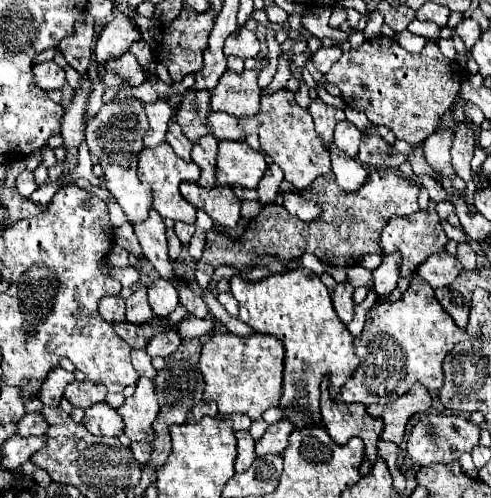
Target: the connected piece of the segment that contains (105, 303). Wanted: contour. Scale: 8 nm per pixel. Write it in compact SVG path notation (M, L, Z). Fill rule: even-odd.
M120 295L118 297L104 297L100 301L98 311L110 323L112 321L124 321L126 319L126 303L124 303L124 299Z

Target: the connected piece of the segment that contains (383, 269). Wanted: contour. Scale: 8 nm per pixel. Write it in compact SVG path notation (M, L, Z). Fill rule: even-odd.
M398 251L382 257L382 265L374 271L374 291L378 295L388 295L396 289L400 279L400 263L402 255Z

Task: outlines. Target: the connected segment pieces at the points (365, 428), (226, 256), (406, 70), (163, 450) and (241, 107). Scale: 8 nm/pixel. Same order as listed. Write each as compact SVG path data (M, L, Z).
M324 377L322 385L322 397L320 397L320 413L322 413L322 425L326 427L328 435L334 443L344 445L352 437L360 437L366 445L364 455L364 469L362 475L368 473L376 461L376 445L382 433L382 419L372 419L366 413L366 407L362 403L338 403L328 393L328 379Z
M378 169L370 171L366 183L354 193L342 191L336 185L334 173L330 171L328 175L318 177L306 191L302 191L302 197L322 207L320 219L302 221L298 217L292 217L282 205L268 203L264 205L260 215L250 221L248 229L238 239L210 229L206 235L202 259L196 263L196 283L200 285L200 289L208 287L208 281L216 267L232 265L236 269L250 269L252 259L264 253L278 255L280 259L296 259L302 253L314 253L322 263L330 267L348 269L356 265L366 253L382 253L380 233L392 215L412 215L420 209L418 185L410 183L402 175Z
M380 35L366 39L358 49L344 53L326 73L326 81L342 91L342 99L352 109L366 113L372 123L392 129L396 139L416 145L436 131L440 117L456 103L462 69L456 61L452 65L452 61L440 53L438 43L430 43L422 53L414 55L402 49L396 39Z
M184 339L182 345L166 357L166 367L162 371L158 371L154 383L156 383L156 397L160 403L160 413L154 421L154 435L156 439L152 441L153 453L150 458L150 463L157 471L168 458L170 454L170 435L168 435L168 427L174 423L184 423L188 411L194 407L194 399L202 399L202 373L198 367L198 359L200 359L200 347L202 341L198 339Z
M268 57L260 59L252 71L234 73L226 71L218 85L210 91L210 107L214 111L224 111L232 117L250 117L260 107L260 87L258 73L268 65Z

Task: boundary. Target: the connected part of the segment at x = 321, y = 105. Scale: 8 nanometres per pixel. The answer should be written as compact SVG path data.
M312 99L308 111L310 111L310 115L314 117L314 125L316 125L318 135L322 135L322 139L324 139L326 145L330 145L334 125L336 125L338 121L346 119L344 111L338 109L338 107L326 105L326 103L320 101L320 99Z

